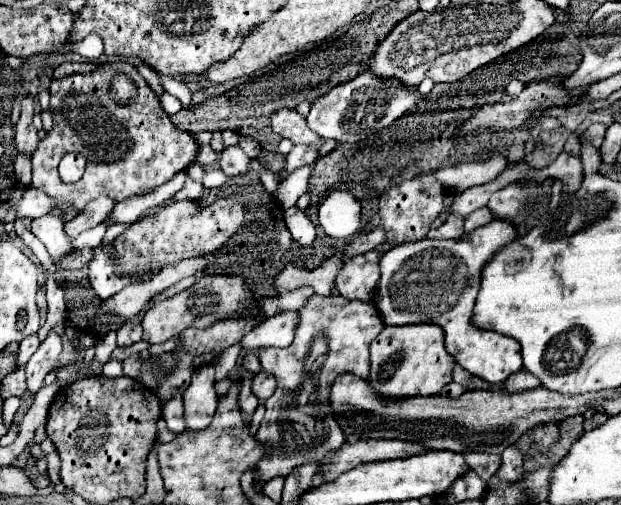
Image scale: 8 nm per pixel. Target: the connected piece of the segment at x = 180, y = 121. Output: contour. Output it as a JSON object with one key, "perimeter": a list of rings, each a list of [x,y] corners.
{"perimeter":[[[180,109],[176,115],[172,115],[172,123],[174,123],[178,129],[190,131],[190,109]]]}

